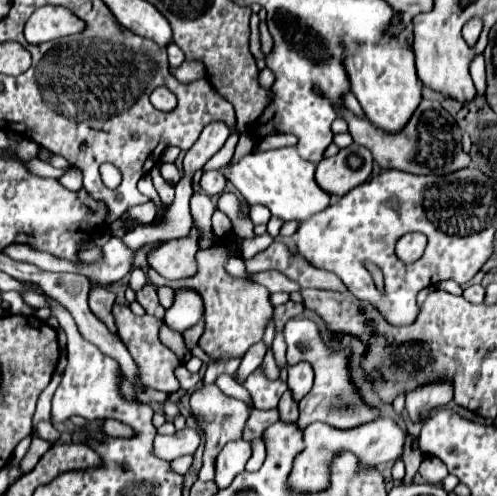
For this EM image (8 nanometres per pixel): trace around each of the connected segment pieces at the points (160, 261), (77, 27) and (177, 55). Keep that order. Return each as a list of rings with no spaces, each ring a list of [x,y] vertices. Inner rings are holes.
[[[193,228],[187,238],[171,240],[161,248],[149,254],[149,264],[161,276],[169,280],[179,280],[185,276],[195,274],[195,252],[199,250],[197,244],[197,230]]]
[[[47,5],[33,12],[25,24],[25,38],[31,44],[63,38],[85,30],[85,23],[70,10],[62,6]]]
[[[169,44],[169,46],[167,46],[167,54],[169,54],[169,64],[171,64],[171,70],[175,70],[177,66],[181,66],[181,64],[183,64],[183,60],[185,60],[183,52],[181,52],[175,44]]]

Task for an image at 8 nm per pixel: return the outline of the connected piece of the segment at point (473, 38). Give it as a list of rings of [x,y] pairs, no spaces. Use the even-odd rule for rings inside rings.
[[[473,18],[471,22],[467,22],[465,26],[463,26],[463,38],[467,40],[467,44],[475,44],[477,42],[477,38],[479,38],[479,30],[481,30],[481,20],[479,18]]]

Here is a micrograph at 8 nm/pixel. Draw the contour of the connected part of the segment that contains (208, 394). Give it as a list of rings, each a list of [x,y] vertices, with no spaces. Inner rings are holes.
[[[215,384],[211,386],[203,386],[201,390],[191,394],[191,408],[197,416],[197,422],[201,426],[201,430],[207,434],[205,436],[205,452],[203,452],[203,468],[199,472],[199,480],[213,480],[215,478],[215,458],[219,454],[219,450],[231,442],[231,440],[241,440],[243,436],[243,426],[247,424],[247,416],[249,416],[249,408],[245,402],[231,398],[227,394],[223,394]]]

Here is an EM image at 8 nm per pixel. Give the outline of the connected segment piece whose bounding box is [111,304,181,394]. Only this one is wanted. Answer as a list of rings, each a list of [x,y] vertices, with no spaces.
[[[113,304],[111,312],[113,312],[113,320],[115,320],[115,326],[117,326],[117,332],[119,332],[121,340],[125,342],[129,354],[133,356],[133,360],[137,362],[137,366],[141,370],[141,382],[149,388],[155,388],[155,390],[161,390],[161,392],[167,392],[167,394],[177,392],[181,386],[179,386],[179,380],[175,376],[175,368],[181,366],[181,360],[171,348],[167,348],[159,340],[159,330],[161,330],[163,320],[159,320],[155,316],[149,316],[149,314],[135,316],[129,310],[127,304]]]

